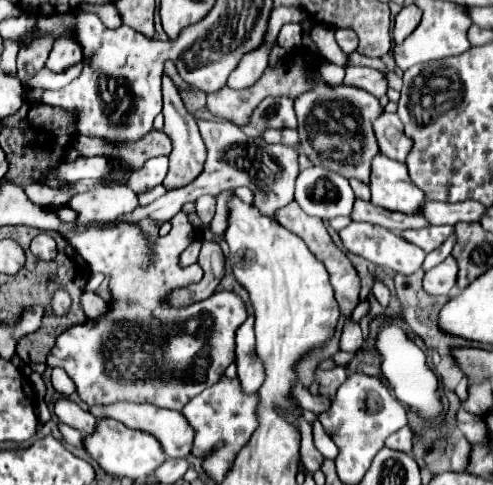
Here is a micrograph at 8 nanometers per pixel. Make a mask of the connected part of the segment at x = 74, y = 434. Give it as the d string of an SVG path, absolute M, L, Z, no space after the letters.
M59 422L57 424L59 426L59 432L63 434L63 438L65 438L65 442L69 442L69 444L73 444L73 446L83 446L81 444L81 434L79 434L79 430L75 430L73 426L67 426L67 424L63 424L63 422Z

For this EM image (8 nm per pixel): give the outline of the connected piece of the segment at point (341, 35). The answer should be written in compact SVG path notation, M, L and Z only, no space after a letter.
M337 28L335 30L335 40L337 40L337 44L341 46L341 50L345 54L351 54L351 52L357 50L357 42L359 42L357 34L353 30L349 30L349 28Z

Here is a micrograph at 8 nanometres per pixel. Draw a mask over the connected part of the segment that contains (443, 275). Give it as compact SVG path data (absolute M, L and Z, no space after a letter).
M447 256L439 266L431 268L425 278L423 278L423 288L427 294L431 296L439 296L439 294L449 294L451 288L457 282L457 262L453 256Z

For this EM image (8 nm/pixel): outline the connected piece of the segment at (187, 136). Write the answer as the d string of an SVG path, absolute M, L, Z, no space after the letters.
M163 74L163 116L165 116L163 132L173 142L173 152L169 156L171 166L169 166L167 178L163 180L163 186L167 190L173 190L173 188L185 186L191 180L191 176L199 176L203 172L203 166L205 166L205 160L207 160L207 148L205 148L205 142L201 140L201 134L197 130L197 124L195 124L193 116L185 110L185 104L181 100L179 92L175 90L173 82L165 74Z

